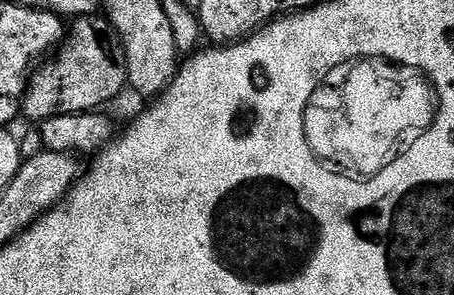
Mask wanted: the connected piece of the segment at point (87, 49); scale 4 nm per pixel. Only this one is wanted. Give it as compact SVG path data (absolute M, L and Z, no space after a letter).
M89 17L74 18L56 50L30 74L23 100L24 118L44 121L60 115L93 113L126 90L124 62L93 21Z

